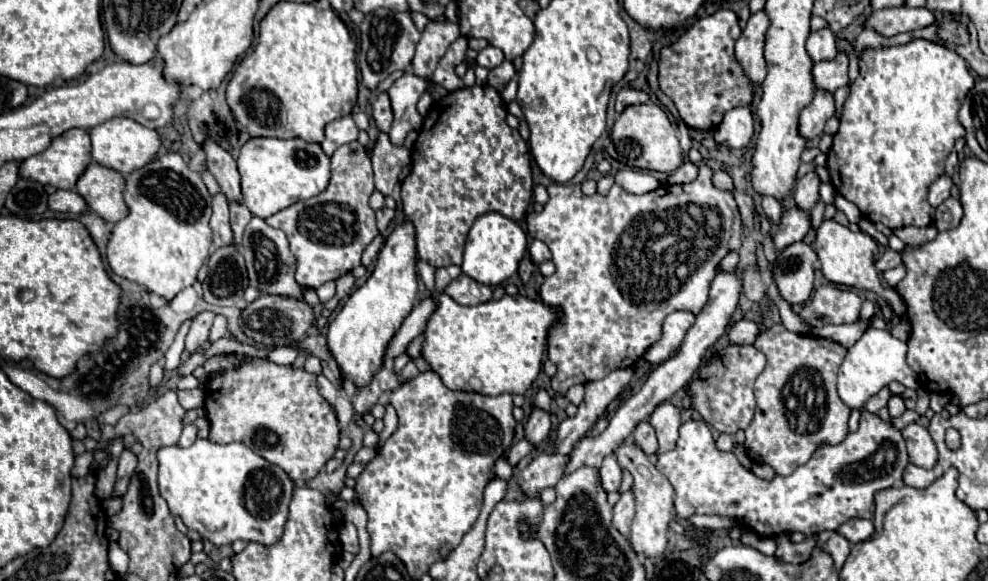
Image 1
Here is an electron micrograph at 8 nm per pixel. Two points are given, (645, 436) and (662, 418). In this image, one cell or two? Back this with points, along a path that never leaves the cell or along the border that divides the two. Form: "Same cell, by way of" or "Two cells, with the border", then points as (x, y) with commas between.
Two cells, with the border (648, 420), (648, 422), (654, 427), (654, 430), (657, 434), (657, 439), (659, 442), (657, 455)

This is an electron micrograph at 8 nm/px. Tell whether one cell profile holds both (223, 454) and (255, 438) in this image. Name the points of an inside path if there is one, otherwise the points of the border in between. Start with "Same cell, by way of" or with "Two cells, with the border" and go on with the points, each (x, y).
Two cells, with the border (209, 438), (213, 443), (221, 445), (234, 442), (244, 443), (247, 447), (253, 449), (257, 455), (261, 455), (269, 463), (277, 465), (281, 469)

